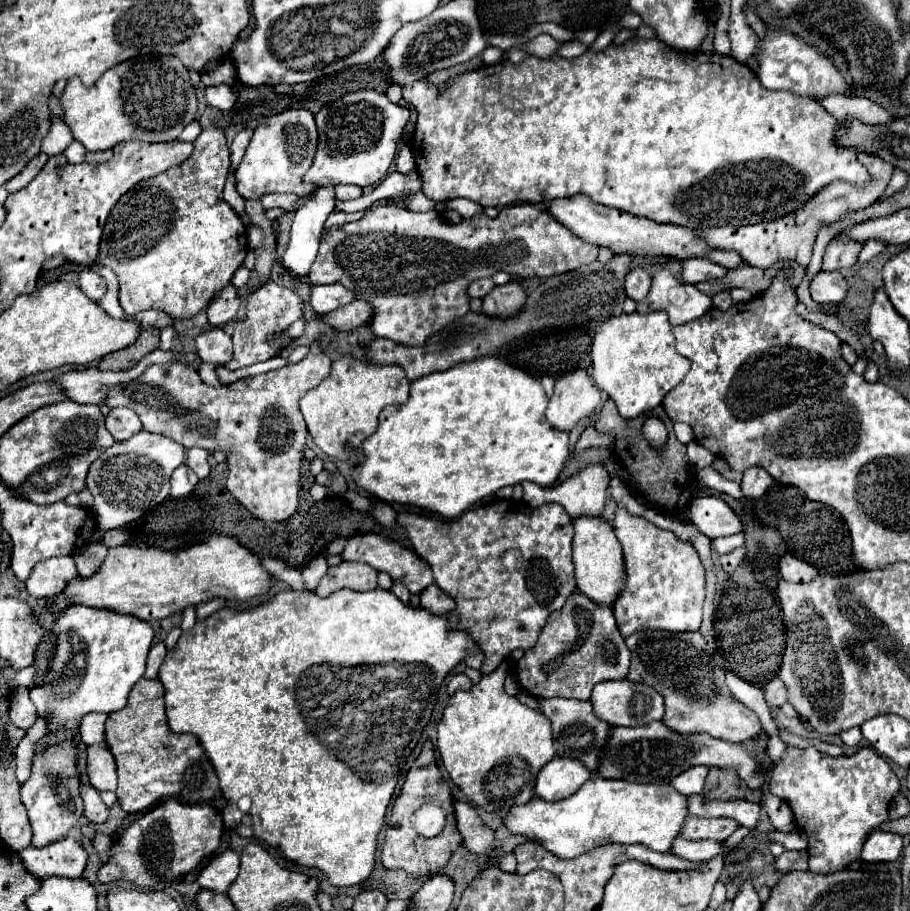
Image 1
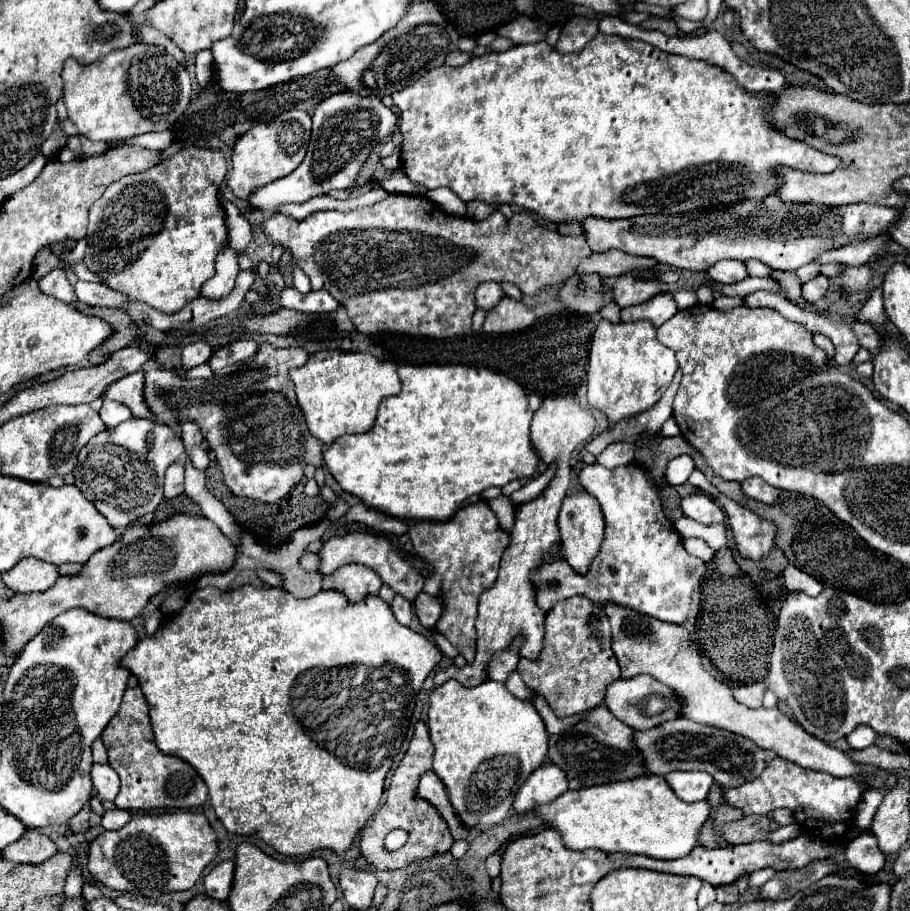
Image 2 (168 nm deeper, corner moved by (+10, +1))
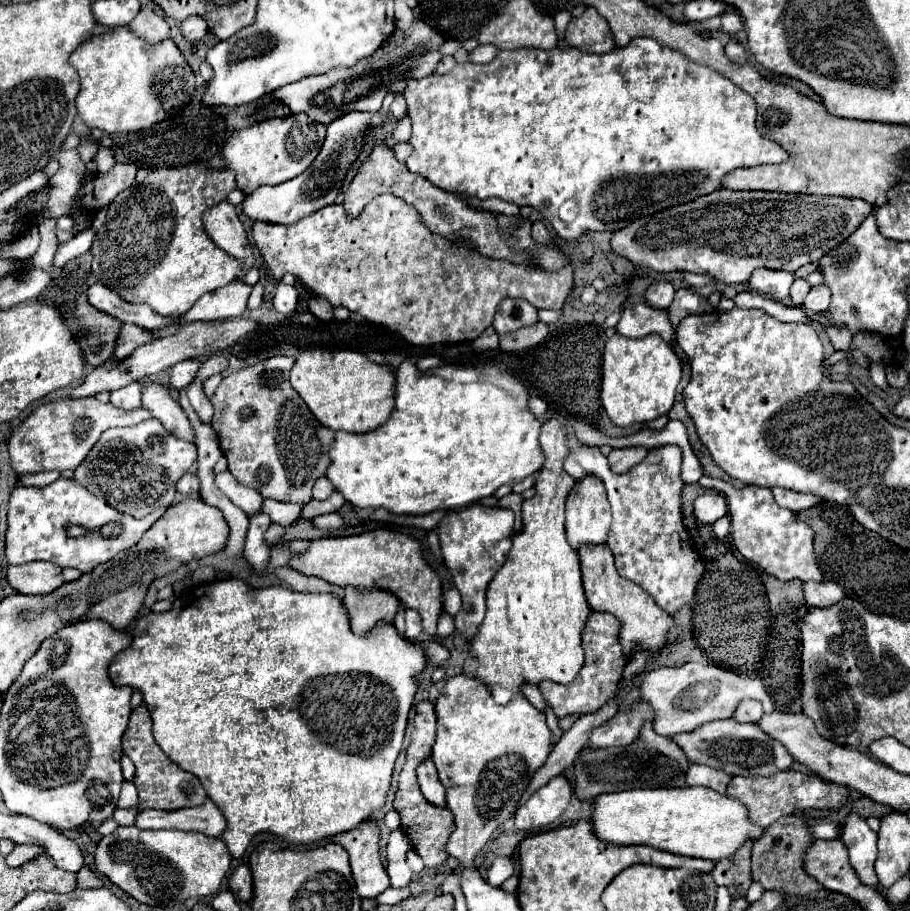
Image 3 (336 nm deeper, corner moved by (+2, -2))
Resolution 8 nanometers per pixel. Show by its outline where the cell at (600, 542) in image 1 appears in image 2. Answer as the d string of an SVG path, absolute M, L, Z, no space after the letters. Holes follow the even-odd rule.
M577 491L571 495L565 495L563 503L561 503L561 511L557 517L559 523L559 531L561 531L561 551L563 557L567 559L567 563L579 573L585 575L589 571L589 565L593 561L593 557L597 555L601 541L603 541L603 529L605 529L605 521L603 521L603 513L601 513L601 505L599 501L587 493L587 491Z

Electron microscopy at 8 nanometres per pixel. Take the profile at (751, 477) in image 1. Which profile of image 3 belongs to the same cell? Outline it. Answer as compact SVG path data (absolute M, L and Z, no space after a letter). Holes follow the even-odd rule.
M771 488L771 494L775 498L775 502L781 506L781 508L787 508L787 510L793 510L793 512L799 512L799 510L807 510L815 504L819 504L821 500L817 500L817 496L813 494L801 494L801 492L793 492L793 490L785 490L785 488Z

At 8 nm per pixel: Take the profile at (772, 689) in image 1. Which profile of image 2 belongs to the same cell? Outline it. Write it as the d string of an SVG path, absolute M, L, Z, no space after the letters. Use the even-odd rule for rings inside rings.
M753 683L753 685L741 685L733 689L733 697L737 703L743 703L747 707L761 707L763 699L763 683Z

